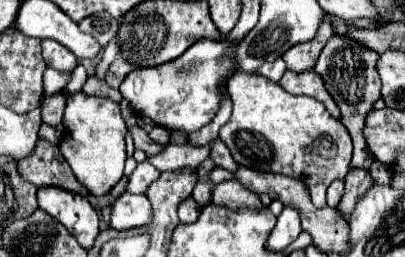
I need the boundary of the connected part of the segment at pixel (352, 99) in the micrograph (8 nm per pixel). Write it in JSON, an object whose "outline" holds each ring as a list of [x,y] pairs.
{"outline":[[[333,35],[331,41],[321,51],[317,65],[313,67],[321,75],[329,95],[333,95],[335,103],[341,109],[341,123],[349,129],[353,137],[353,161],[351,163],[357,169],[369,169],[373,165],[373,155],[363,139],[363,121],[365,121],[365,115],[373,109],[373,103],[381,97],[379,93],[381,81],[375,69],[377,59],[379,55],[369,51],[367,47],[361,47],[359,43],[345,39],[343,35]]]}

